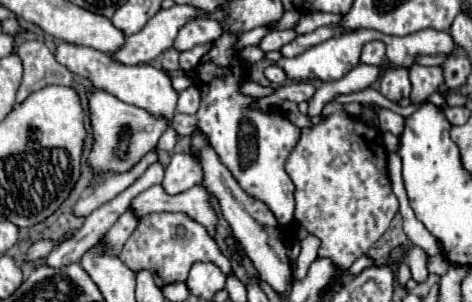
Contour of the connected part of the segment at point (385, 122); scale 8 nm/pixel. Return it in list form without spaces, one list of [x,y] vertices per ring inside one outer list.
[[[381,109],[379,111],[379,127],[381,131],[391,131],[399,137],[399,133],[403,133],[403,121],[405,117],[393,113],[391,109]]]

